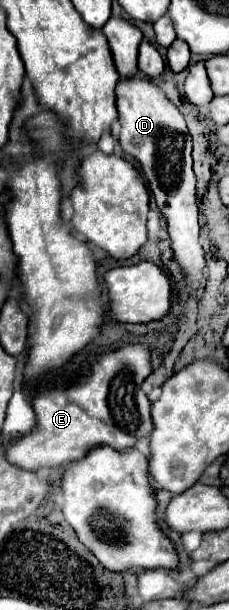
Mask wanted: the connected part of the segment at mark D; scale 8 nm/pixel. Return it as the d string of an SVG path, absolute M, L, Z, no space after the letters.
M137 72L135 76L123 76L115 88L115 94L121 124L121 148L141 164L141 170L155 196L155 202L167 220L175 260L189 278L191 288L201 290L205 282L205 258L203 248L197 242L199 210L195 200L195 174L191 170L191 134L187 130L185 118L171 104L165 92L159 86L155 86L143 72Z

